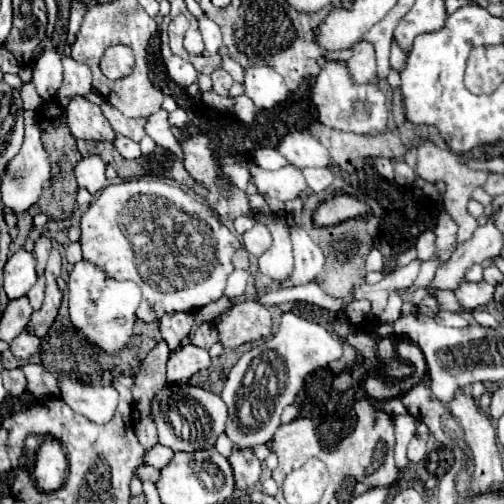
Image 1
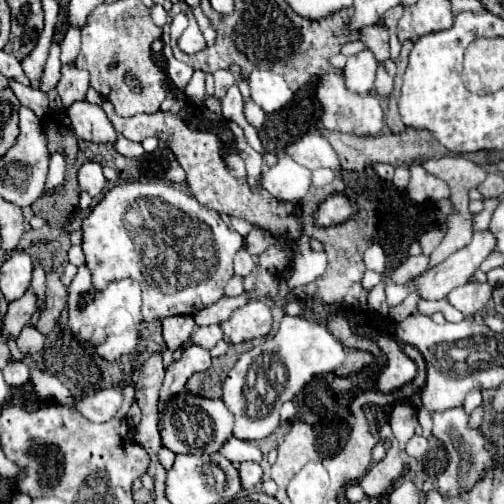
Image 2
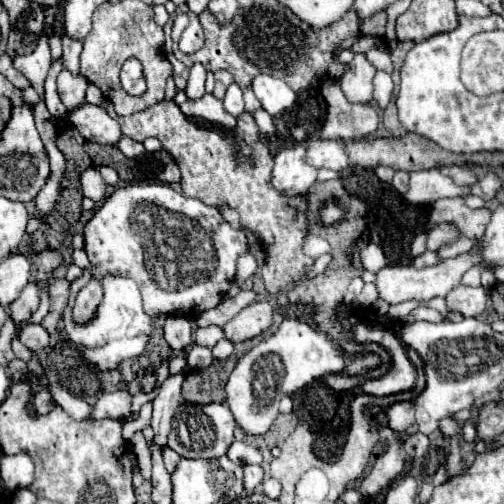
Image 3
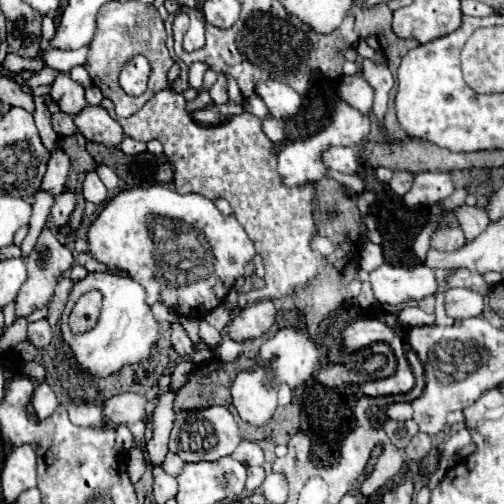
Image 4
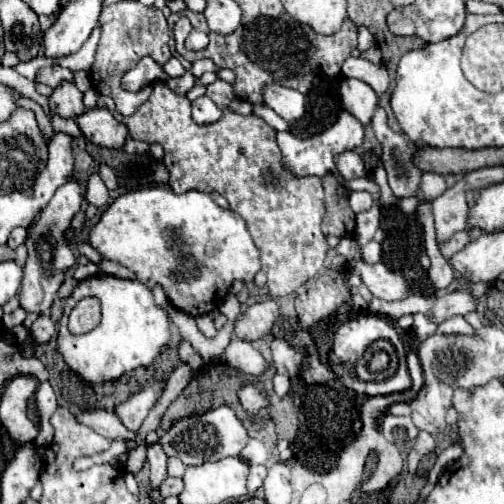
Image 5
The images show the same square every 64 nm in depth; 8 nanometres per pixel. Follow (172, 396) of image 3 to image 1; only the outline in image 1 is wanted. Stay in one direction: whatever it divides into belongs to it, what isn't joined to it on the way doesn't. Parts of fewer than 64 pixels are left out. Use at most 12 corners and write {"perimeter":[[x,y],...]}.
{"perimeter":[[194,344],[170,352],[168,384],[184,384],[210,356]]}

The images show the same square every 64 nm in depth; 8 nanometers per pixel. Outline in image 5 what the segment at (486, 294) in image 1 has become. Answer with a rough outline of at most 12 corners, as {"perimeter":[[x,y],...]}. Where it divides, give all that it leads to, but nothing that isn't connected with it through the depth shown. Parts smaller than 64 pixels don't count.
{"perimeter":[[462,290],[442,294],[434,304],[434,320],[466,316],[478,300]]}

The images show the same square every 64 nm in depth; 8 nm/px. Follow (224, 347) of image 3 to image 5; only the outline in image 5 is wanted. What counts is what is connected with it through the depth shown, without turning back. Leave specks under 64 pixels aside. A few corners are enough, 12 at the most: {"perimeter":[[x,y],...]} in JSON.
{"perimeter":[[236,336],[222,362],[256,377],[271,367],[264,356]]}

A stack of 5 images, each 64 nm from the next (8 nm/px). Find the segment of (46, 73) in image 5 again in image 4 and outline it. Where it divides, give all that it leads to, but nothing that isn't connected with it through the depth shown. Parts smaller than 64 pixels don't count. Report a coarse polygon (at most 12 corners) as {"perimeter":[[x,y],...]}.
{"perimeter":[[44,68],[40,74],[24,80],[30,88],[50,86],[56,70]]}

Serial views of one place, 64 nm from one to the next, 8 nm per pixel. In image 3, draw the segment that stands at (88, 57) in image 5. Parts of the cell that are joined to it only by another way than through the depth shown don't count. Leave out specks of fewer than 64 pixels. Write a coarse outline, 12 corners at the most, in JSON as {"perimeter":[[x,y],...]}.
{"perimeter":[[62,60],[51,64],[45,80],[45,104],[54,117],[68,114],[57,92]]}

